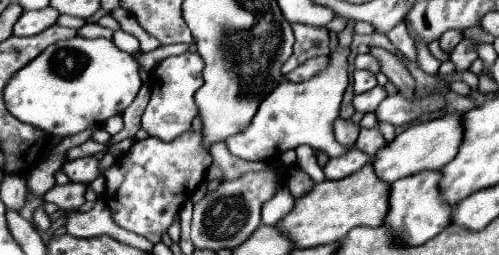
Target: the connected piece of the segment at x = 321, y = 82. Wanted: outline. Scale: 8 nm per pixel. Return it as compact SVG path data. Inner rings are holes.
M334 46L328 56L328 66L320 70L316 76L312 76L310 80L298 84L282 80L282 84L278 84L270 92L270 96L262 100L250 126L244 132L238 132L236 136L230 136L226 140L228 150L242 160L254 160L254 162L268 160L270 154L278 156L300 144L310 144L316 150L320 148L334 150L334 156L348 152L348 148L336 142L332 129L333 122L340 113L342 94L348 86L348 72L346 72L348 54L350 48Z

